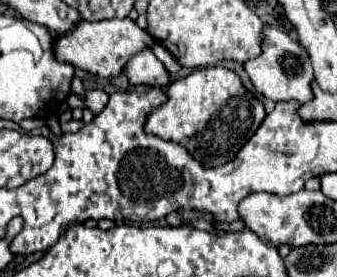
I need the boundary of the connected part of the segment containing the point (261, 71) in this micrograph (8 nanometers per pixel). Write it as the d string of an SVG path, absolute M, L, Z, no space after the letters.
M264 27L262 55L246 61L244 69L250 75L250 81L254 83L254 87L264 97L268 97L272 101L298 99L298 101L306 103L314 97L314 93L312 93L312 65L310 65L308 53L302 49L300 43L292 41L284 31L280 31L276 27Z

